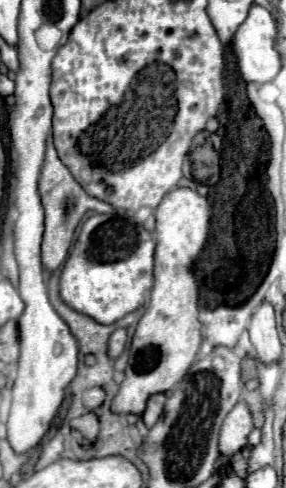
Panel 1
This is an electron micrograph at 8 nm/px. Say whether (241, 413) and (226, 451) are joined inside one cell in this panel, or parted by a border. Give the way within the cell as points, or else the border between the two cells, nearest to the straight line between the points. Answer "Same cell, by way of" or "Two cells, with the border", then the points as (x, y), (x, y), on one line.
Same cell, by way of (230, 431)

